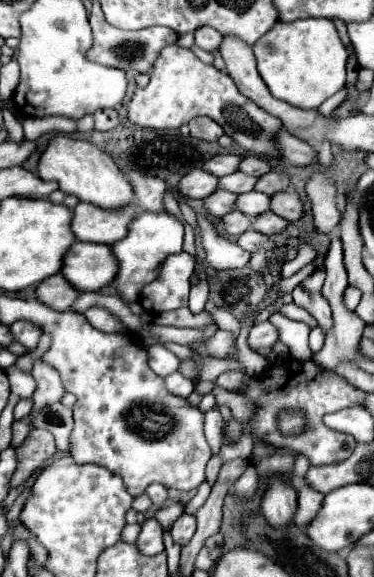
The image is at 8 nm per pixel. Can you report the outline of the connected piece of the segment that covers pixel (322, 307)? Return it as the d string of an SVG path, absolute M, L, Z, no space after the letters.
M299 286L291 292L293 294L293 302L301 308L305 308L319 324L319 328L327 334L331 330L331 306L327 304L327 300L323 298L321 292L303 292Z

